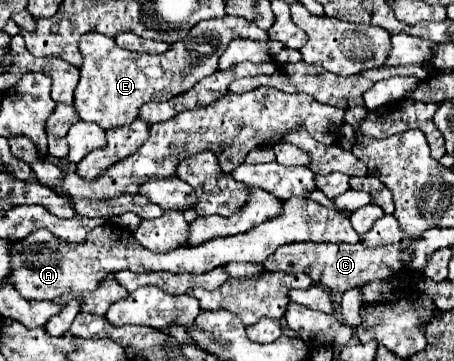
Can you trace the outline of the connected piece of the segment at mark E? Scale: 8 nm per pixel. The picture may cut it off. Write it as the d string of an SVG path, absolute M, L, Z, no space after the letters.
M222 16L196 24L186 40L170 46L164 54L130 52L116 46L116 42L104 34L88 32L80 38L80 52L84 64L80 66L80 82L74 92L74 108L84 122L96 122L104 130L130 124L146 102L164 102L180 92L186 92L202 78L216 72L216 64L226 46L236 38L268 40L268 32L256 24L238 18Z

